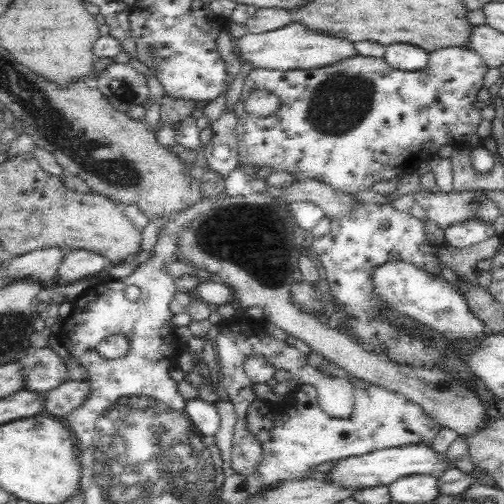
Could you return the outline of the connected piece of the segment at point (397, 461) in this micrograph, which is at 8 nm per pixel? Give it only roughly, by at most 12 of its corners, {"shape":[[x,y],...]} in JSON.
{"shape":[[422,444],[338,459],[322,478],[354,491],[442,472]]}

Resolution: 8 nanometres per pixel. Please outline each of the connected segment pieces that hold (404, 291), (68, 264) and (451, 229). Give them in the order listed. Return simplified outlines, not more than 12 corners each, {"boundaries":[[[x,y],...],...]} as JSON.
{"boundaries":[[[386,262],[373,293],[450,341],[485,332],[444,277]],[[70,250],[57,276],[75,281],[107,270],[109,261],[90,250]],[[470,217],[444,229],[444,245],[463,250],[498,236],[492,223]]]}

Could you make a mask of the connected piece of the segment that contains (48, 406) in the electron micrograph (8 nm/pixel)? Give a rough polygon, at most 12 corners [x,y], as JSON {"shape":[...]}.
{"shape":[[64,380],[43,393],[42,412],[66,416],[90,392],[84,380]]}

